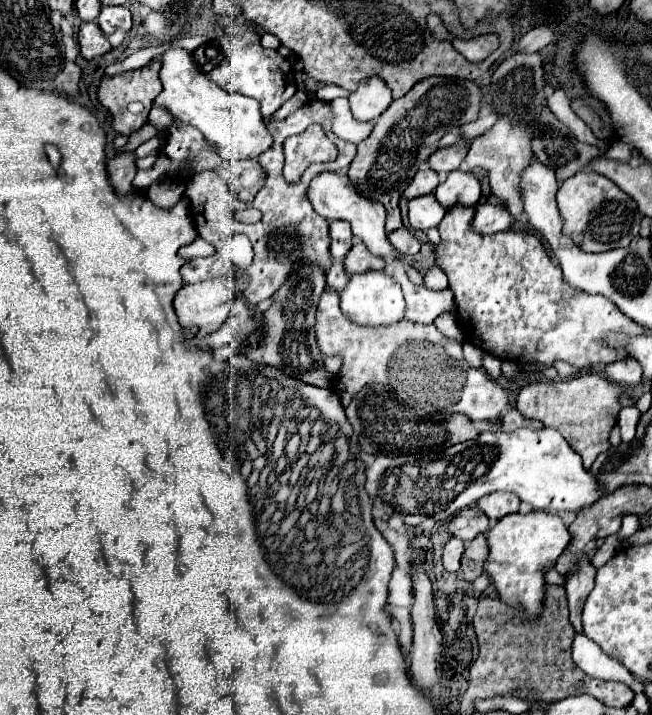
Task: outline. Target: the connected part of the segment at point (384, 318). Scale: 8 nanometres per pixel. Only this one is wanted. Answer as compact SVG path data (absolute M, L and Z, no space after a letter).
M371 271L371 273L353 275L349 279L345 291L341 293L341 311L357 325L379 327L379 325L391 325L401 321L405 311L405 301L399 283L395 283L383 271Z

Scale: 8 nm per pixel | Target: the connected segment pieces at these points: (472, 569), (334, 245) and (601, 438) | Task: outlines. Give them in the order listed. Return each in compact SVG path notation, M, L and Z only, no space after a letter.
M477 535L469 543L469 547L465 549L463 559L461 559L461 577L465 581L475 581L483 573L483 563L485 563L487 551L489 551L489 547L487 547L485 535Z
M331 221L331 255L345 257L353 245L351 225L345 221Z
M585 373L569 381L529 383L519 391L515 407L523 417L537 419L543 423L543 427L561 431L571 449L581 455L585 469L589 469L597 455L605 453L611 447L609 433L611 427L617 423L619 409L623 407L619 403L621 393L625 393L621 385L607 381L597 373Z

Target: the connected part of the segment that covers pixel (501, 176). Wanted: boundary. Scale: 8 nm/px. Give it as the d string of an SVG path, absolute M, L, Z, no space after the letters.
M503 117L499 121L499 125L495 125L493 129L489 129L487 133L473 140L471 149L469 149L467 157L465 157L465 163L469 165L470 171L475 170L475 167L483 167L485 169L489 175L489 184L492 193L503 201L505 209L509 209L509 213L513 213L513 219L517 223L525 221L523 195L521 195L519 183L521 183L523 169L527 169L535 161L535 153L533 153L531 145L533 145L531 123L523 121L523 119L513 121L511 117Z

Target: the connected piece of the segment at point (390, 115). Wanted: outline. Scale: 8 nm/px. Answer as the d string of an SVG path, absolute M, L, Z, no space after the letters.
M427 77L419 81L405 97L395 99L375 121L375 127L367 139L357 145L357 155L349 165L347 177L357 191L371 201L379 201L387 209L387 231L401 227L399 199L401 189L413 181L415 173L427 163L433 151L439 147L439 139L447 129L471 123L479 119L479 111L485 105L481 101L481 87L475 81L463 81L465 89L435 89L435 83L447 83L449 77Z

